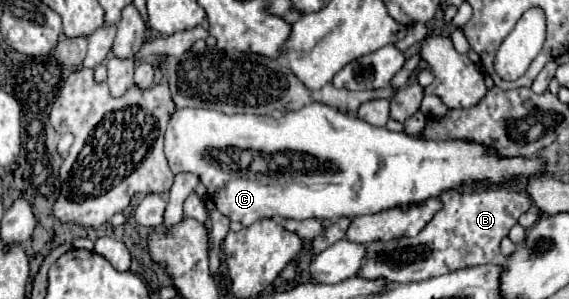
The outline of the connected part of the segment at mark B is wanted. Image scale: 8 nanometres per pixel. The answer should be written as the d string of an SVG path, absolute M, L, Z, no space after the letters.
M492 187L482 191L450 189L440 195L440 201L444 207L416 237L370 243L358 275L366 279L384 277L390 283L412 283L446 275L456 269L492 263L500 253L500 241L518 223L518 217L532 205L528 195L508 187Z

